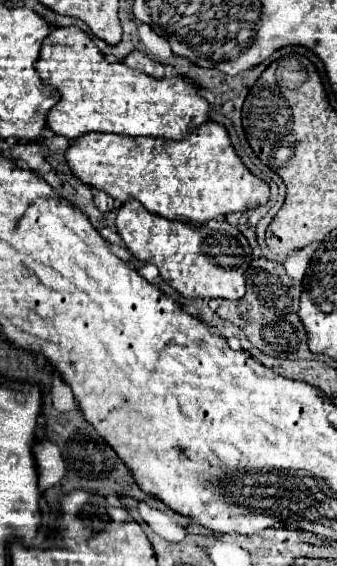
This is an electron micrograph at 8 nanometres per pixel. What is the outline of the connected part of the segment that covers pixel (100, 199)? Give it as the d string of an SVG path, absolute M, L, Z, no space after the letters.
M96 191L96 193L94 193L94 203L96 203L96 207L98 207L102 213L114 209L114 199L110 199L110 195L106 195L106 193L102 193L102 191Z

